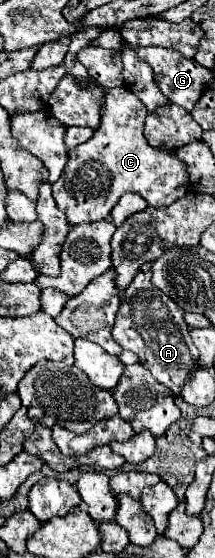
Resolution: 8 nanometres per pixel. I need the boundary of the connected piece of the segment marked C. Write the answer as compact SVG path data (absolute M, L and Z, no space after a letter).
M115 87L105 93L99 129L89 141L69 151L69 163L61 179L53 183L55 203L71 225L109 217L123 193L139 193L151 207L163 207L187 191L189 179L185 175L185 163L177 163L173 151L155 151L145 143L145 117L145 105L127 87Z

